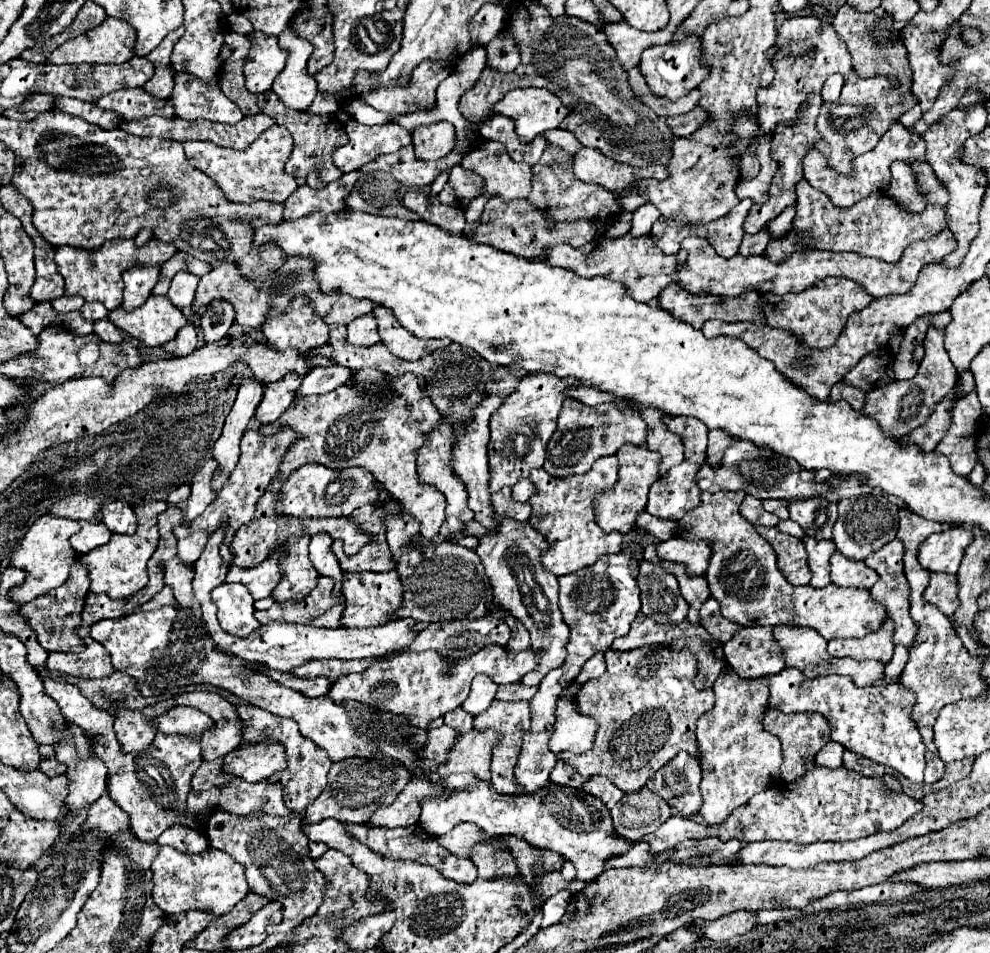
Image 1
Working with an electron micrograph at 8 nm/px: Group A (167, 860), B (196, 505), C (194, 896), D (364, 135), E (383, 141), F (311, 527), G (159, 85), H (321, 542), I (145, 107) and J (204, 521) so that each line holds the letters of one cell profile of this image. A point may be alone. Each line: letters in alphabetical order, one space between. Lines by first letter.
A C
B
D E
F
G
H
I
J

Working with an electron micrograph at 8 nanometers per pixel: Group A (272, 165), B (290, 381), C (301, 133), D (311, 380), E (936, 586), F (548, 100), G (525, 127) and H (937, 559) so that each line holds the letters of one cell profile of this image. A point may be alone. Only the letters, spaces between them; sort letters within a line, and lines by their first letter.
A
B
C
D
E
F G
H

